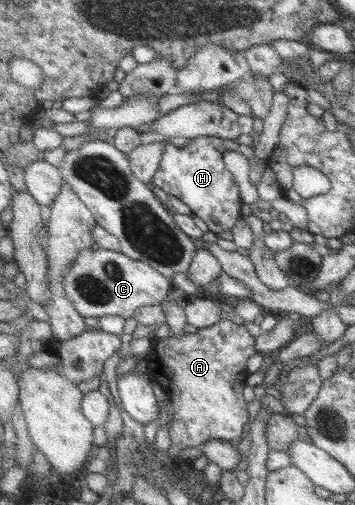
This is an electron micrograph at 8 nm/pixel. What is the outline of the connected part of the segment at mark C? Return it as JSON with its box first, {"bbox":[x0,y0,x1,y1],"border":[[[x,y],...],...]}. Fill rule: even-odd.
{"bbox":[64,248,175,319],"border":[[[90,248],[84,249],[81,256],[74,260],[73,267],[65,273],[64,279],[66,297],[77,306],[77,310],[86,317],[97,318],[116,315],[130,319],[130,317],[135,317],[138,310],[150,305],[158,305],[168,299],[168,295],[173,292],[175,287],[172,278],[166,277],[166,274],[154,269],[149,262],[138,261],[124,253],[102,248],[97,251]]]}

